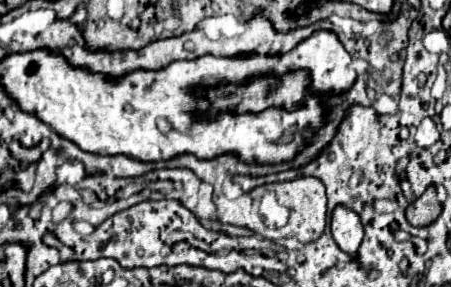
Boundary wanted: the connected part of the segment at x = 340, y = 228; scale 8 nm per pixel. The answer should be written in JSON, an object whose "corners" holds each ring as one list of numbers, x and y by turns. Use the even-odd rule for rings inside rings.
{"corners":[[344,205,334,207,330,229,338,247,350,255,356,255,356,249,364,237,358,213,354,213,352,209,346,209]]}

